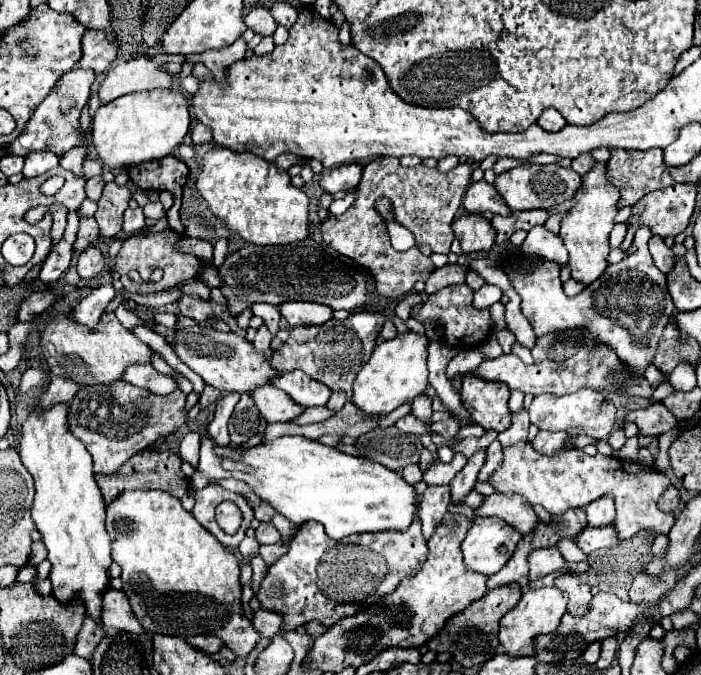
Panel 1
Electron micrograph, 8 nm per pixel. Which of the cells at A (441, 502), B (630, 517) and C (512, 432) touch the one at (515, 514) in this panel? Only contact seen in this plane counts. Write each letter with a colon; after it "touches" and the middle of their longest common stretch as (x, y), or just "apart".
A: apart
B: touches (515, 493)
C: apart

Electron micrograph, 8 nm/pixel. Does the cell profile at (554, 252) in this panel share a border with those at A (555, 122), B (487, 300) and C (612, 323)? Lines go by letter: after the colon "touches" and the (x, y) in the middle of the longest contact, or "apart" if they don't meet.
A: apart
B: apart
C: touches (552, 261)

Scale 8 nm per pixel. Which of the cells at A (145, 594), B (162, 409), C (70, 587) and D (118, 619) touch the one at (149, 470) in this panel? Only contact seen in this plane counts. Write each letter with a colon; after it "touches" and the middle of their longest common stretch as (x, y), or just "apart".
A: touches (144, 490)
B: touches (121, 465)
C: touches (100, 490)
D: apart

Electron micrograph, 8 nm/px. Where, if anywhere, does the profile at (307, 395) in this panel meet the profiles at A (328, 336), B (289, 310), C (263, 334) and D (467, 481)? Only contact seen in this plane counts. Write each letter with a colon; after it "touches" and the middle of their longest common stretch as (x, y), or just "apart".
A: touches (309, 376)
B: apart
C: apart
D: apart

